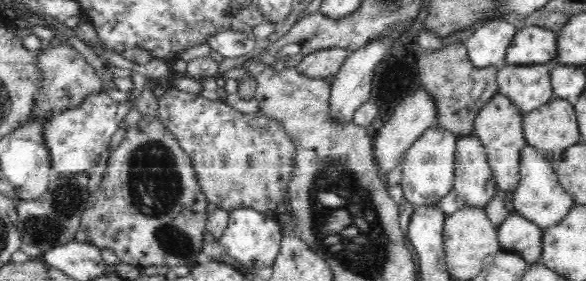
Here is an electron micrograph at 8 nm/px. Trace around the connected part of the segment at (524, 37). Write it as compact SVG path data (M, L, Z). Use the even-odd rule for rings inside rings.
M543 25L518 29L501 65L543 64L555 60L558 52L557 34Z

